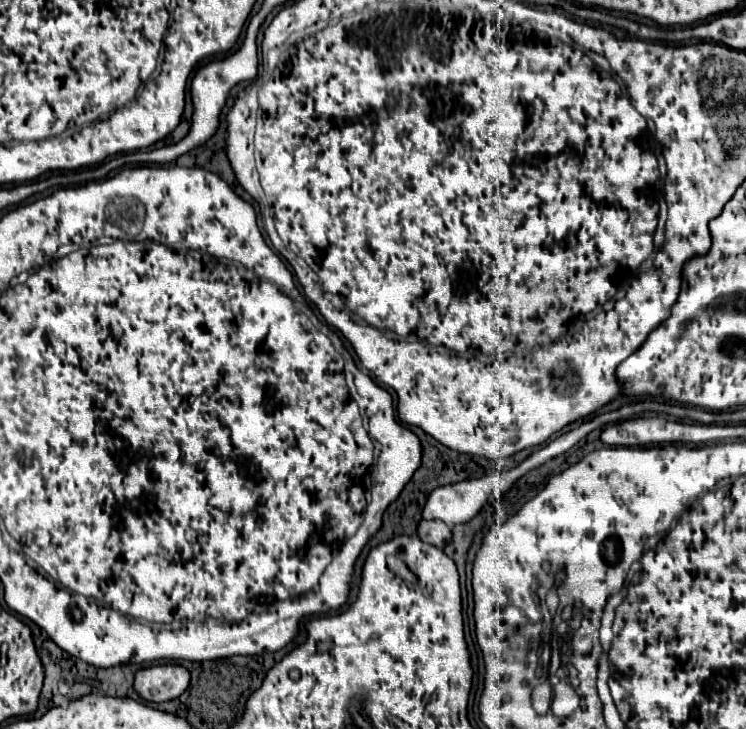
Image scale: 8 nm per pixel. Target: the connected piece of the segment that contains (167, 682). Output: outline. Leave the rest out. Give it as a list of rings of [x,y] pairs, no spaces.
[[[153,665],[135,673],[133,689],[137,695],[151,703],[171,701],[189,685],[189,673],[181,665]]]

